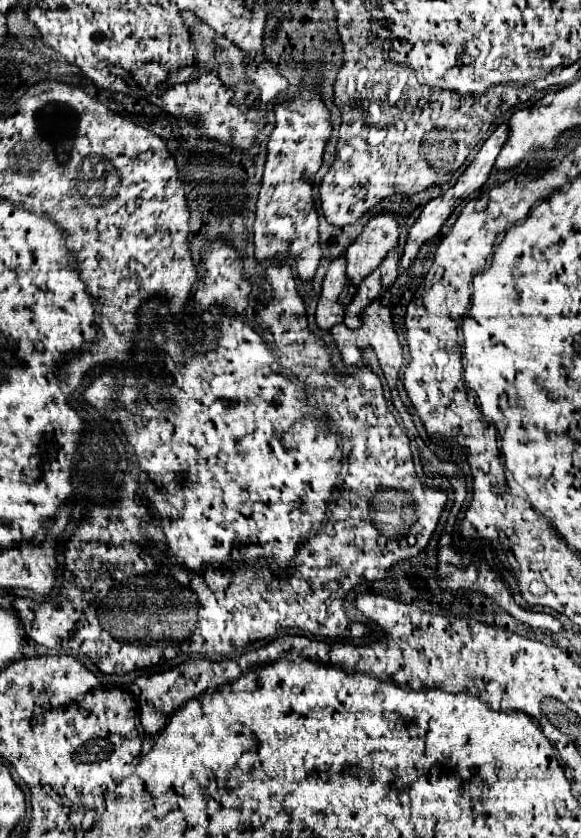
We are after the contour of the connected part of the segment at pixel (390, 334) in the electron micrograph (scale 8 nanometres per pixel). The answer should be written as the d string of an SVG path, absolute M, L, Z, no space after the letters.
M375 300L371 302L371 306L367 306L367 310L363 310L363 314L359 314L363 318L359 330L351 330L347 328L343 322L335 328L331 328L333 332L333 338L335 338L335 344L341 352L341 358L345 364L359 364L361 358L363 358L363 352L367 348L373 348L375 350L375 356L379 358L379 364L385 372L397 372L403 364L403 352L401 352L401 344L397 340L397 334L395 334L395 328L393 328L393 314L391 314L391 308L385 306L381 300Z

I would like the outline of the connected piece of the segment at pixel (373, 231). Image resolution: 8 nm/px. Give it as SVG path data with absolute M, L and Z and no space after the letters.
M379 210L365 226L363 232L345 250L347 278L359 286L359 282L375 270L381 260L397 248L399 222L395 210Z

